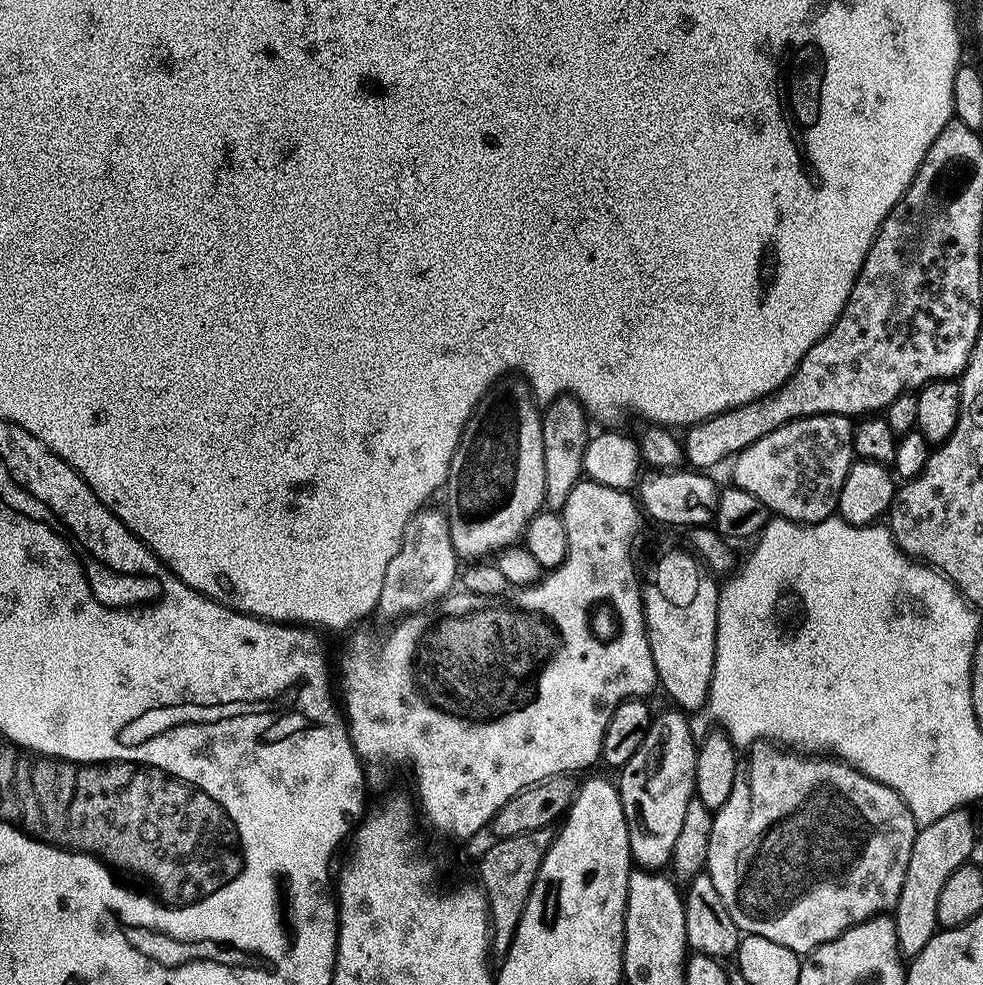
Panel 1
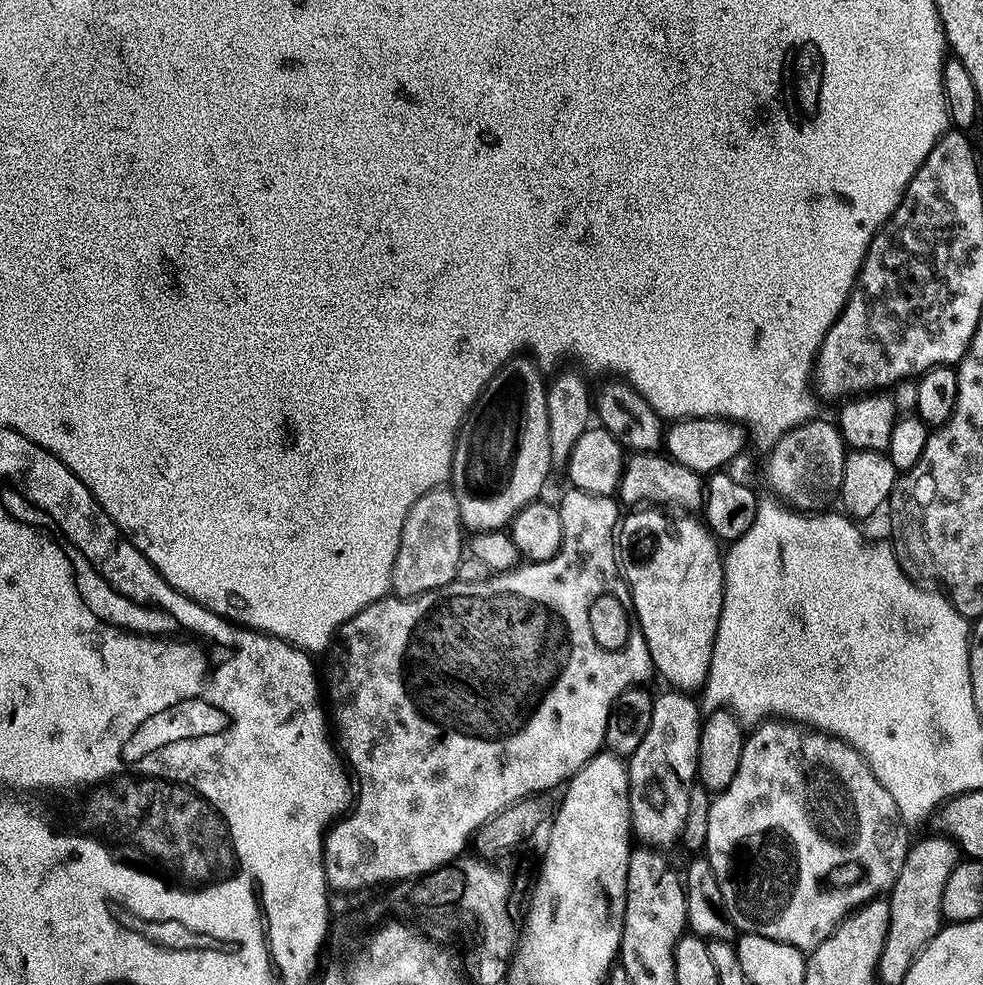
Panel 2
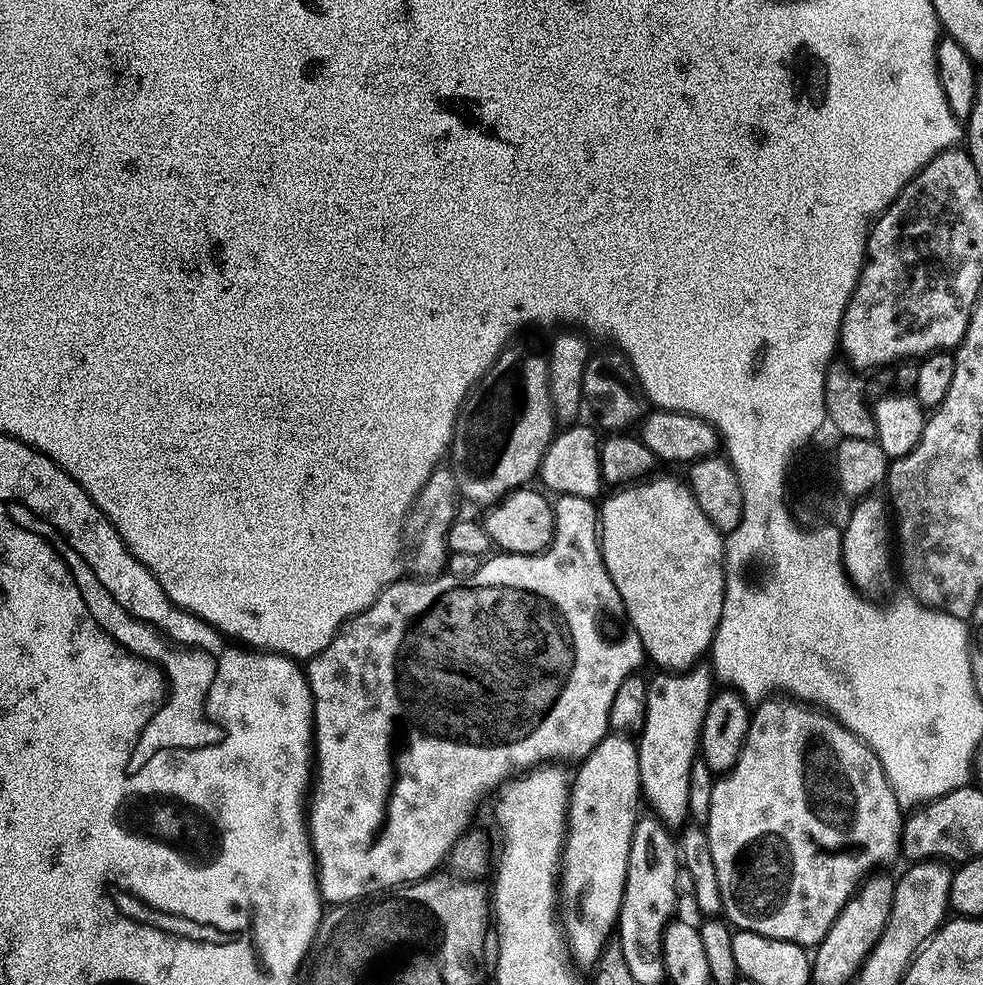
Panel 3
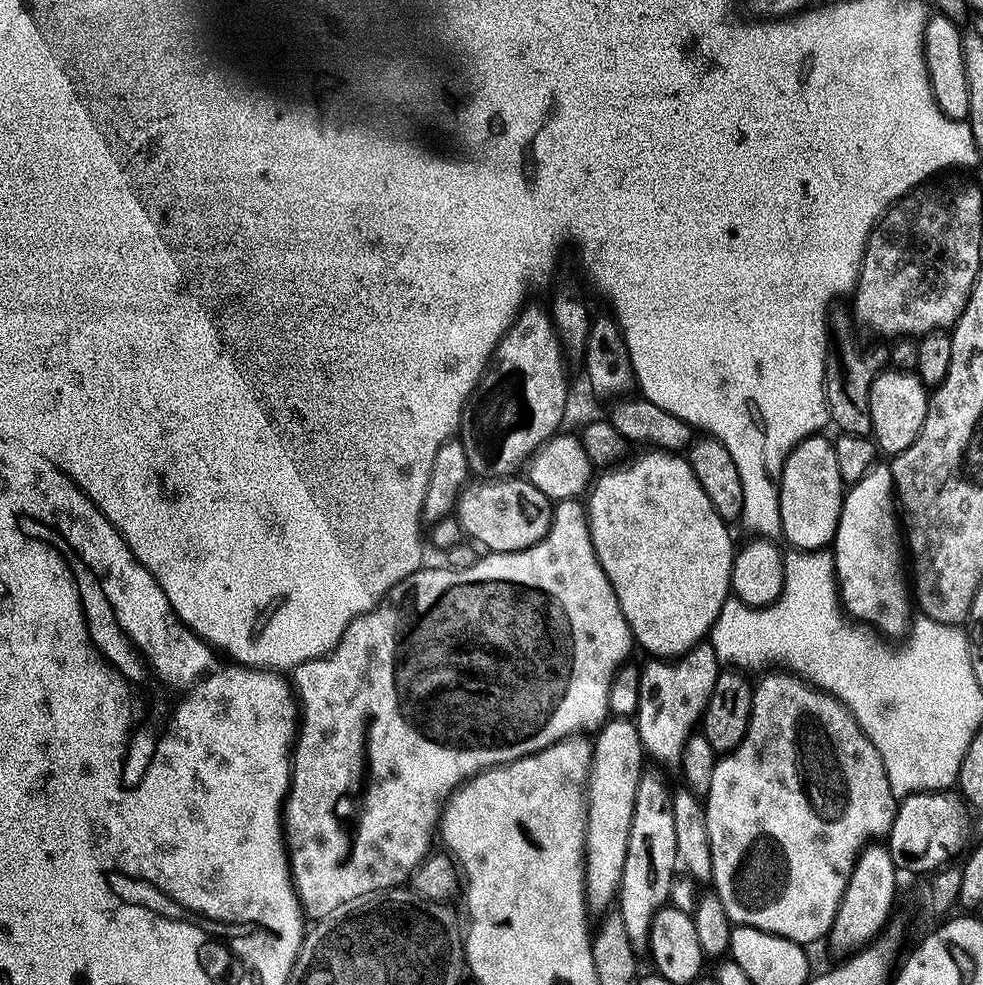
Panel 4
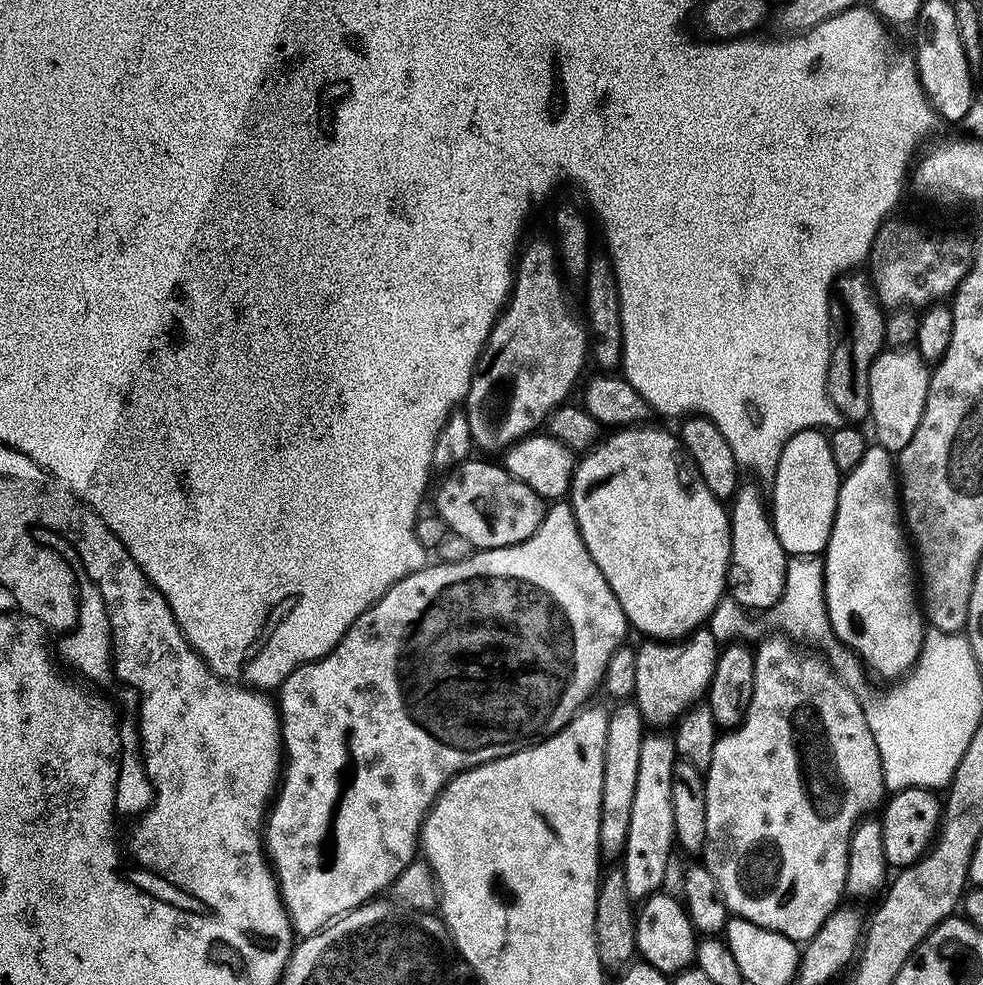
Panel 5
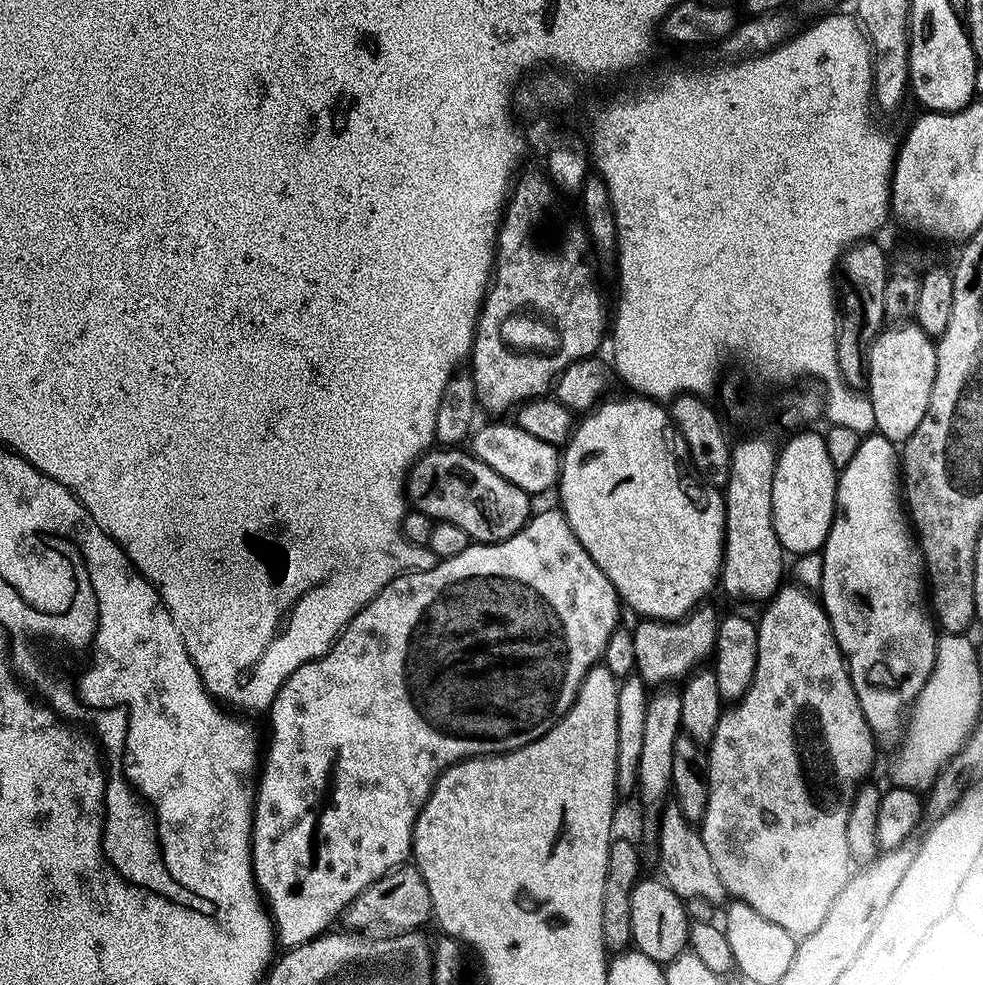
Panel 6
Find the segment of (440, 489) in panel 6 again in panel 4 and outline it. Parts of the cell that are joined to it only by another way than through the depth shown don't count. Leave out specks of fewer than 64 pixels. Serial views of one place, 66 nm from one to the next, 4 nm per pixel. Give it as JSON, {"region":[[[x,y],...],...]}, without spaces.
{"region":[[[510,477],[475,479],[462,488],[456,501],[456,517],[461,531],[487,551],[528,549],[549,532],[552,524],[554,506],[551,500],[529,479]]]}

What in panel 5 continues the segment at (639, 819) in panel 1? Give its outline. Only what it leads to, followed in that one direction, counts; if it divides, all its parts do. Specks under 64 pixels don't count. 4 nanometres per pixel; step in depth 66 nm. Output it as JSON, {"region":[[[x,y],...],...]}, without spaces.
{"region":[[[701,626],[679,640],[665,642],[651,638],[643,641],[644,645],[636,648],[636,666],[638,671],[634,677],[634,702],[639,706],[640,713],[648,726],[668,726],[680,719],[680,715],[691,708],[707,693],[710,682],[714,678],[714,666],[720,657],[718,642],[714,638],[711,627]]]}

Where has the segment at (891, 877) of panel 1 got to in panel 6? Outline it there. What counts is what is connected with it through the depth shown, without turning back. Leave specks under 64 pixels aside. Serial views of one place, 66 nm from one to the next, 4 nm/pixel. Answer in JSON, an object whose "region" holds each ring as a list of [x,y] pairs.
{"region":[[[781,586],[776,595],[767,601],[765,610],[758,616],[758,666],[754,670],[754,682],[750,690],[741,700],[735,701],[729,710],[721,711],[720,721],[714,730],[714,738],[707,745],[708,758],[708,805],[704,811],[704,819],[699,821],[698,831],[706,842],[706,850],[714,861],[714,870],[718,870],[718,878],[722,878],[722,886],[726,886],[729,897],[746,902],[762,914],[774,926],[782,926],[791,936],[804,937],[816,930],[822,923],[822,918],[829,913],[834,898],[844,888],[850,879],[850,861],[846,846],[846,818],[850,814],[852,799],[856,789],[869,779],[868,771],[876,760],[878,742],[872,735],[866,718],[862,714],[862,706],[858,702],[858,694],[854,694],[852,679],[848,666],[841,652],[836,636],[832,633],[832,624],[828,613],[819,599],[816,600],[811,591],[803,586],[788,588]]]}

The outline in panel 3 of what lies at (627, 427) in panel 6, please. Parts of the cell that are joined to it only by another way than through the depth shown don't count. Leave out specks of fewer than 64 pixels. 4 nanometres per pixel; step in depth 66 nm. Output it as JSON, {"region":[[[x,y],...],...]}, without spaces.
{"region":[[[645,479],[643,482],[633,483],[631,486],[621,487],[613,491],[613,496],[598,508],[598,539],[600,541],[600,555],[604,558],[604,565],[614,582],[614,586],[620,595],[623,615],[628,615],[631,631],[635,639],[644,647],[647,659],[657,664],[657,669],[683,672],[695,665],[700,655],[707,653],[712,646],[712,639],[716,633],[718,622],[722,618],[722,606],[724,605],[724,590],[726,587],[726,540],[718,529],[706,518],[706,514],[700,509],[700,503],[692,495],[692,489],[687,483],[679,484],[676,480]]]}

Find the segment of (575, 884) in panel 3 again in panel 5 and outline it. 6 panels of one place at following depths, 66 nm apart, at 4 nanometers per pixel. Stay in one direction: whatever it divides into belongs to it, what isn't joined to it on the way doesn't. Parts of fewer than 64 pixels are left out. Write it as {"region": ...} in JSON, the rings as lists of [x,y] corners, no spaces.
{"region":[[[620,702],[608,714],[606,758],[602,782],[602,814],[600,815],[600,850],[605,857],[619,857],[624,850],[630,826],[630,806],[634,802],[634,786],[638,786],[638,754],[646,735],[646,725],[635,702]]]}

